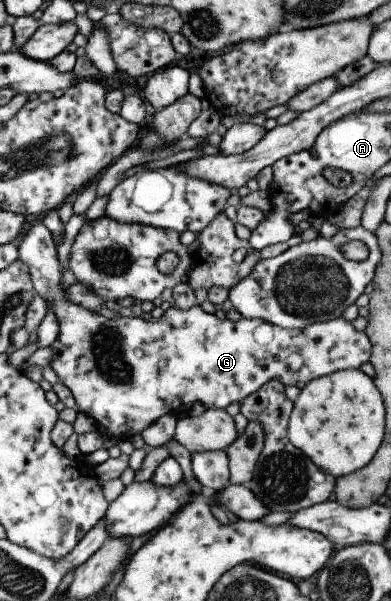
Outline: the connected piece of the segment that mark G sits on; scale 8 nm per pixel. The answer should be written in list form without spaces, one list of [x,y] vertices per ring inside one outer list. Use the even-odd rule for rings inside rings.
[[[32,224],[28,228],[18,244],[17,253],[17,258],[29,272],[34,290],[50,305],[59,326],[56,340],[48,347],[51,350],[49,367],[56,380],[70,390],[75,406],[91,416],[96,427],[102,426],[117,441],[129,440],[163,414],[179,415],[185,412],[194,402],[200,402],[206,409],[225,409],[230,403],[239,403],[267,381],[277,380],[284,386],[301,389],[319,376],[342,369],[358,369],[369,360],[371,346],[368,337],[354,330],[352,323],[342,317],[314,323],[298,331],[260,319],[241,317],[235,322],[218,319],[214,314],[202,311],[198,305],[192,305],[187,309],[168,306],[154,322],[144,321],[140,317],[121,316],[108,320],[94,311],[75,305],[64,296],[65,288],[60,283],[63,270],[50,232],[44,225]]]

